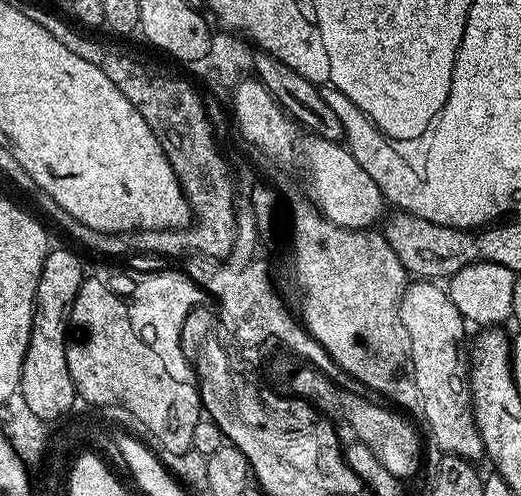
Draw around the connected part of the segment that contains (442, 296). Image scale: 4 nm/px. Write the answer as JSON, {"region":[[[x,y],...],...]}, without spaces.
{"region":[[[414,280],[400,295],[398,316],[408,343],[408,369],[414,375],[416,388],[420,388],[420,400],[424,400],[421,421],[430,429],[435,444],[446,454],[477,463],[484,451],[482,437],[474,423],[470,384],[467,375],[463,373],[463,363],[461,366],[458,362],[450,362],[446,370],[442,367],[449,360],[450,354],[458,350],[458,337],[462,334],[464,319],[456,304],[452,304],[449,293],[438,286],[441,285],[434,280]]]}

